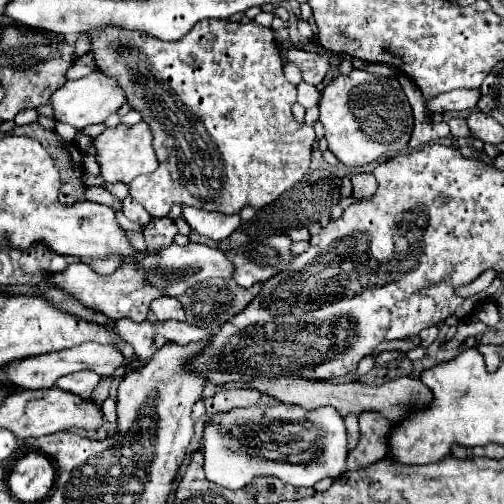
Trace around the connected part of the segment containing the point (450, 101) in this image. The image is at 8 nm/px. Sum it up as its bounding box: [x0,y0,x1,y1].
[425,90,479,112]

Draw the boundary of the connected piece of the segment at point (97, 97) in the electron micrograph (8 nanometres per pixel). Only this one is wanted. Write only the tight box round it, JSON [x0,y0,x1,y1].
[51,72,125,130]

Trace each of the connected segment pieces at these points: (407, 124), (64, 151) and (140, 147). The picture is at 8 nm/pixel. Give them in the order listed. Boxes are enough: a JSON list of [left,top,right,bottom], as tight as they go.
[[319,70,413,168],[9,122,87,206],[95,120,159,184]]

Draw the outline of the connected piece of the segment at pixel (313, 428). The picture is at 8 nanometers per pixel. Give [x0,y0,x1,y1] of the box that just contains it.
[203,402,347,490]

